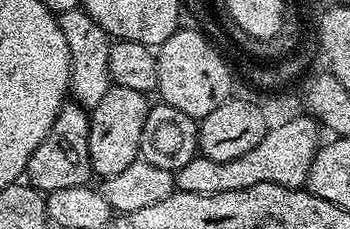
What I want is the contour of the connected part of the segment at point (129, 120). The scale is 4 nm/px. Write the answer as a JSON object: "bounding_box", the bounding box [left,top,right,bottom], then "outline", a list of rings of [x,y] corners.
{"bounding_box":[90,85,149,177],"outline":[[[112,85],[102,101],[90,111],[90,161],[92,173],[105,177],[121,173],[131,162],[140,159],[142,125],[146,125],[149,96],[138,89]]]}

